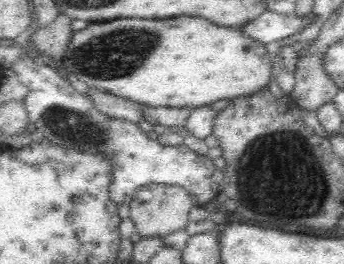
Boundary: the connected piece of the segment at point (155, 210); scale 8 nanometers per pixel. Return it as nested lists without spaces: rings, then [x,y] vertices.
[[[148,183],[137,188],[129,201],[130,218],[140,237],[166,236],[173,231],[185,230],[189,210],[195,205],[192,195],[183,187]]]

